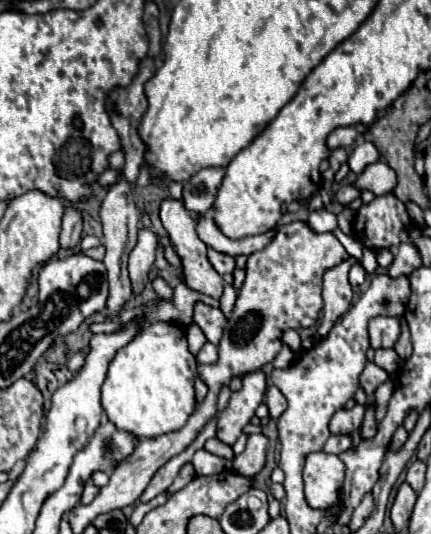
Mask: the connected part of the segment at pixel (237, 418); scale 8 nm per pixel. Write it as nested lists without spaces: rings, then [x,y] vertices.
[[[253,371],[243,375],[243,387],[231,393],[229,405],[219,413],[217,439],[227,445],[233,445],[241,435],[241,429],[251,421],[257,407],[263,403],[267,389],[267,377],[263,371]]]

